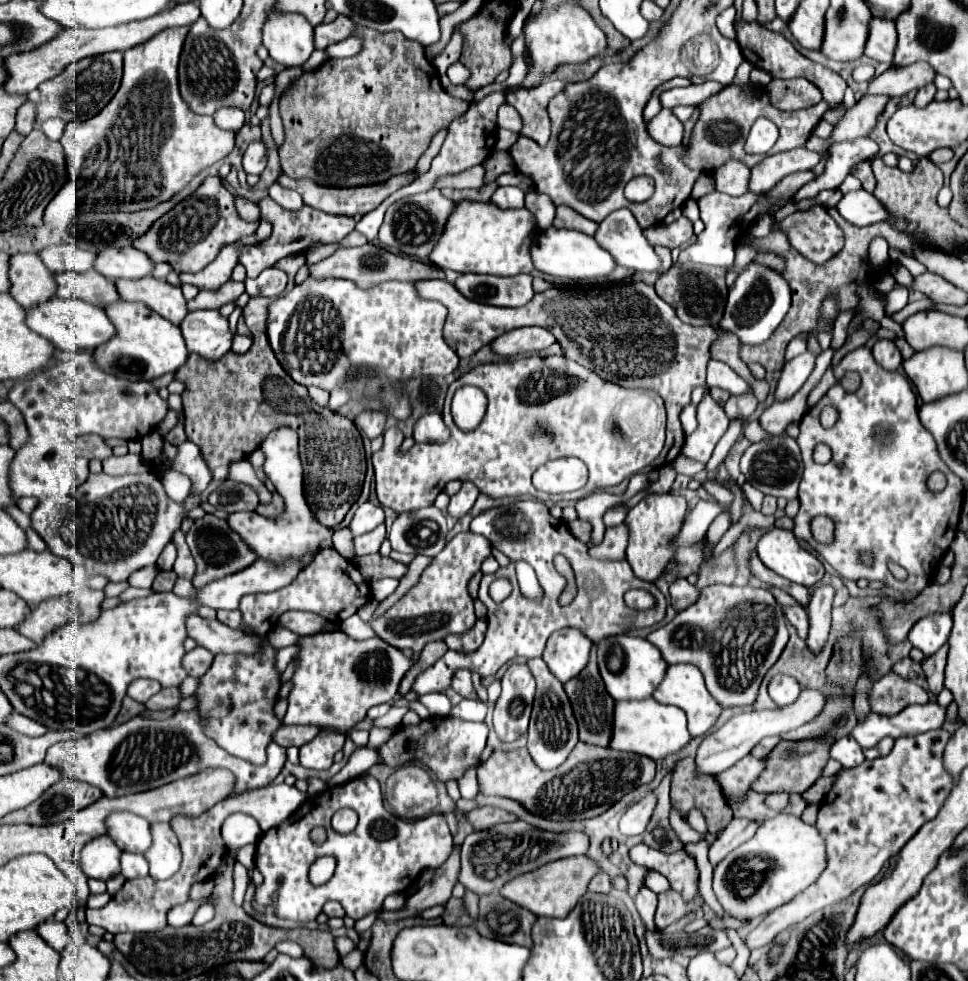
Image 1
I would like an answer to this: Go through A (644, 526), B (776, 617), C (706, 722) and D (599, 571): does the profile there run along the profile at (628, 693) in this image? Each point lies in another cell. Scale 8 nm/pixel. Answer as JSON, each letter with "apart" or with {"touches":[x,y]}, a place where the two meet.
{"A":"apart","B":{"touches":[658,650]},"C":{"touches":[661,680]},"D":{"touches":[611,635]}}

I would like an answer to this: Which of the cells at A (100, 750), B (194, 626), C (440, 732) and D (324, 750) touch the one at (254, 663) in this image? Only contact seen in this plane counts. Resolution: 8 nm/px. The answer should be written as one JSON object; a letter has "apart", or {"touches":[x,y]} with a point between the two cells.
{"A":{"touches":[225,749]},"B":{"touches":[240,653]},"C":"apart","D":"apart"}

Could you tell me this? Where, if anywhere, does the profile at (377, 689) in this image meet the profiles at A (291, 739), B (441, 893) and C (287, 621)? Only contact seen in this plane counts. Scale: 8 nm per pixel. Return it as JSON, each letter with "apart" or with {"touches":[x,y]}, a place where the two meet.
{"A":{"touches":[301,724]},"B":"apart","C":{"touches":[310,635]}}

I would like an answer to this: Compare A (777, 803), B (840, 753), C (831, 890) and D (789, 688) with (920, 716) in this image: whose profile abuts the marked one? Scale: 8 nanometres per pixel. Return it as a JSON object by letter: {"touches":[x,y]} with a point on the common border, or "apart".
{"A":"apart","B":{"touches":[856,742]},"C":{"touches":[918,733]},"D":"apart"}

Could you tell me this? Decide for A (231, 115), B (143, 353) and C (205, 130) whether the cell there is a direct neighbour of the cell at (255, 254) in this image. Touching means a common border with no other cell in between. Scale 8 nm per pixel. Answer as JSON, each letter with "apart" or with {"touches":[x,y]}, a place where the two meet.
{"A":"apart","B":"apart","C":"apart"}

